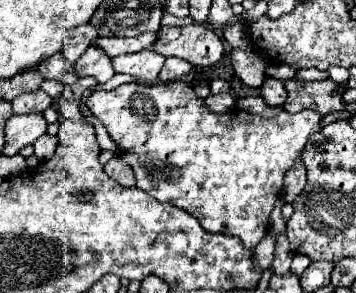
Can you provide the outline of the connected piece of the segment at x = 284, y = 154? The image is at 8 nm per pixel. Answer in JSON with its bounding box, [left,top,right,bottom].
[86,80,322,248]

